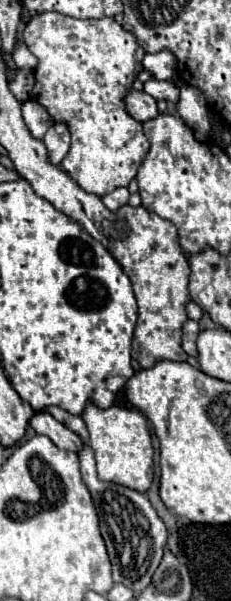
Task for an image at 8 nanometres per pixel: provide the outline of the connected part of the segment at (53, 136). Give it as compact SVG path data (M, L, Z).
M54 123L52 129L48 129L48 133L44 135L44 145L48 149L48 159L52 165L60 167L64 155L68 153L70 149L70 133L66 129L66 125L62 123Z

